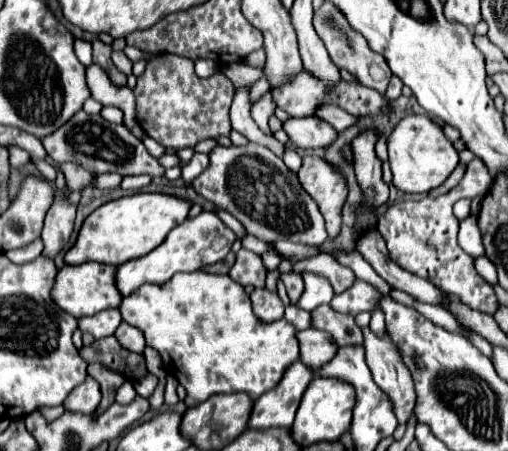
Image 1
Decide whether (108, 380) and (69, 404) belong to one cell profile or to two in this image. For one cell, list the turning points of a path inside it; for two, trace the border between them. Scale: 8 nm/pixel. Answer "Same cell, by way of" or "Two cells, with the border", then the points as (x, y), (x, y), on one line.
Two cells, with the border (88, 377), (91, 377), (95, 382), (97, 382), (102, 396), (100, 404), (97, 406), (94, 415)

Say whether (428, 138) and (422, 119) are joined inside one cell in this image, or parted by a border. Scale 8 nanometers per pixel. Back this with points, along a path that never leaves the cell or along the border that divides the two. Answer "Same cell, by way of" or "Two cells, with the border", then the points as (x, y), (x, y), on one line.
Same cell, by way of (427, 129)

